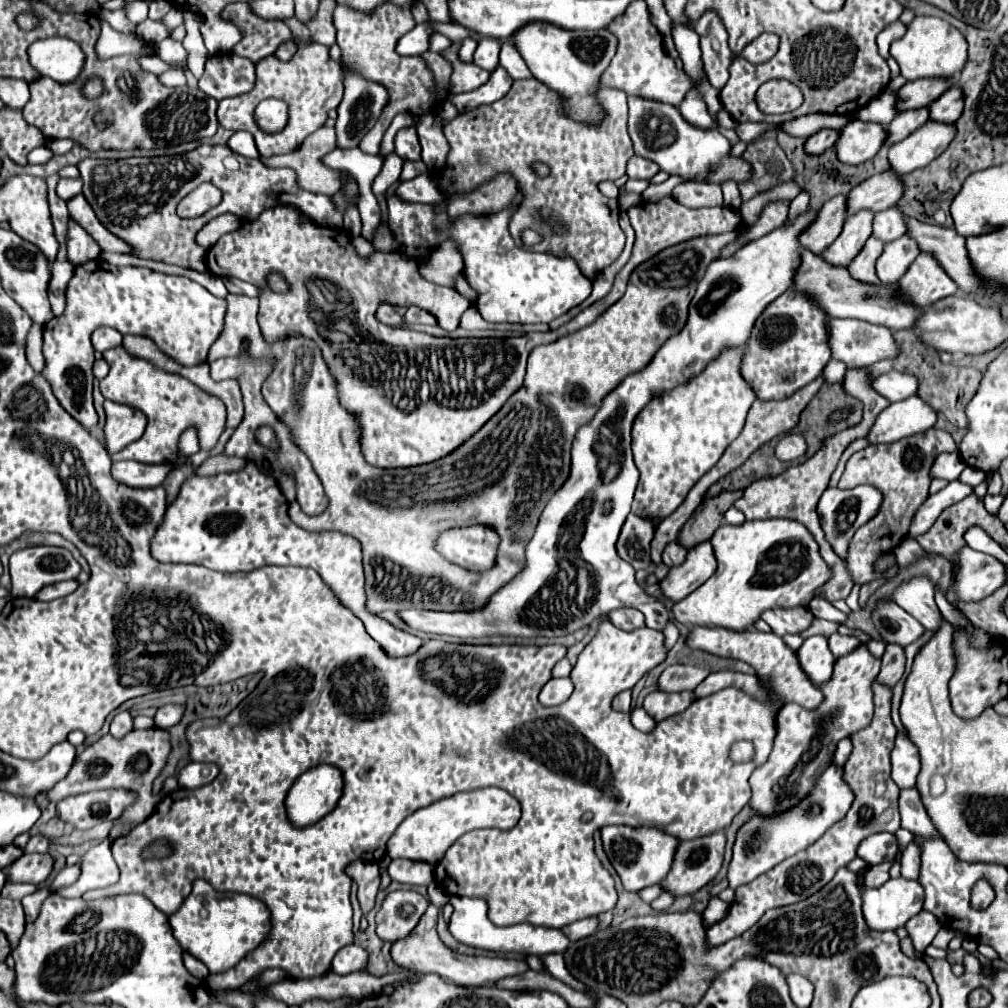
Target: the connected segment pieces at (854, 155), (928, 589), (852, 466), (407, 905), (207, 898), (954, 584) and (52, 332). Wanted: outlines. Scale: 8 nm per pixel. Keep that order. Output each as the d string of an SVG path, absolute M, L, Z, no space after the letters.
M851 121L845 129L841 129L839 139L835 143L837 159L841 163L859 165L877 155L883 147L883 125L879 123L863 123Z
M925 575L911 577L893 591L893 601L913 615L925 629L935 631L941 623L941 613L933 601L933 583Z
M933 427L927 433L905 437L891 445L883 445L883 447L869 445L849 457L845 471L841 475L841 481L839 481L839 489L853 489L857 485L873 485L875 489L883 493L883 503L879 507L879 513L869 523L865 523L855 533L855 539L851 541L851 551L847 557L847 571L855 583L867 583L877 577L895 575L895 567L883 575L873 573L873 561L881 553L893 551L907 535L909 523L917 507L927 499L927 487L931 483L929 469L935 457L943 451L957 451L957 445L947 431Z
M415 891L389 893L377 913L377 935L391 943L405 937L419 923L427 905L427 899Z
M207 881L193 883L189 897L169 917L169 925L181 949L205 963L209 973L223 973L237 965L267 937L271 927L269 909L263 901L245 893L219 893Z
M963 547L957 553L959 561L951 575L951 585L945 591L945 599L955 607L957 603L977 603L999 587L1007 579L1007 567L993 555Z
M93 259L83 265L75 267L75 273L67 285L65 291L65 311L59 317L53 317L43 327L43 377L49 381L53 395L57 397L59 405L77 419L85 429L93 427L97 423L97 413L93 409L93 345L91 345L91 333L101 327L113 327L121 335L145 335L159 345L159 349L175 359L181 365L199 365L205 363L209 347L219 337L223 329L223 317L225 317L225 303L223 299L211 295L205 287L199 283L181 277L181 275L167 275L159 271L151 271L145 267L117 267L103 259Z

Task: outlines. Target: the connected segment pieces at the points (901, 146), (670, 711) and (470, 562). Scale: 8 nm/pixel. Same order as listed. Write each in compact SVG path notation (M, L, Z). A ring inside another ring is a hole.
M927 121L907 139L899 141L895 147L889 149L887 159L891 171L905 175L919 167L925 167L947 149L953 137L955 137L955 125Z
M655 691L649 693L643 701L643 709L655 717L655 721L663 721L675 713L681 713L695 701L693 691L681 691L681 693L665 693L665 691Z
M469 525L443 531L435 541L435 549L447 557L447 561L467 571L481 573L495 565L499 541L499 535L491 527Z

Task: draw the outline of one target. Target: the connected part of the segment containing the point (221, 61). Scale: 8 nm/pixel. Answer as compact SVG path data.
M215 55L205 63L199 89L217 101L251 91L255 85L255 65L239 55Z

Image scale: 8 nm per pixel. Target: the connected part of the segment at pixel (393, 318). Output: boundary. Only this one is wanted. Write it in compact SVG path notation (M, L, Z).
M388 303L380 304L377 309L376 317L380 322L391 321L390 326L398 326L401 324L401 315L397 315L397 313L393 311L393 307Z

